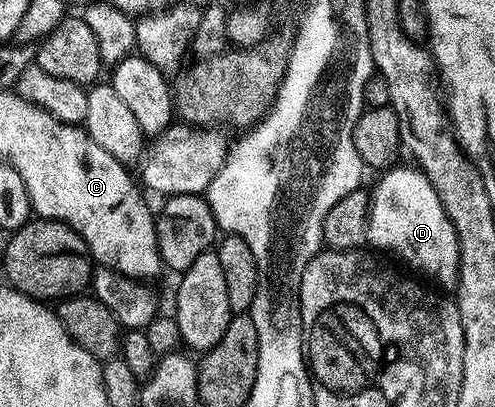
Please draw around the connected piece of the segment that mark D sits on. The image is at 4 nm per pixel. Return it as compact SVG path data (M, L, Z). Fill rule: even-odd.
M394 165L373 187L365 234L381 251L398 255L409 267L430 275L449 289L456 288L459 273L459 241L431 181L416 166Z

